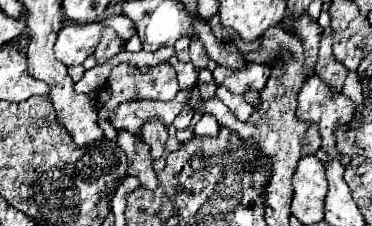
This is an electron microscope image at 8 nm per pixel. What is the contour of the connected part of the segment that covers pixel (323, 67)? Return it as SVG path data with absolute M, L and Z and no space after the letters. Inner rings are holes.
M332 27L324 29L322 41L320 41L320 57L316 63L316 73L322 77L322 81L330 83L336 91L342 91L346 67L332 53Z

